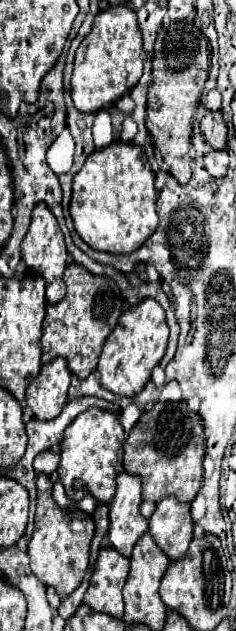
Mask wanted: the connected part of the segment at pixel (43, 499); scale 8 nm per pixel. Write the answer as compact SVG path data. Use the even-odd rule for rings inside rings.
M47 475L37 477L37 515L35 515L35 531L29 541L29 557L31 557L31 571L35 577L45 583L47 587L55 587L57 595L65 599L71 595L83 581L83 575L89 565L89 545L95 535L95 527L91 523L91 529L73 531L71 519L65 515L61 507L51 497L53 483Z

